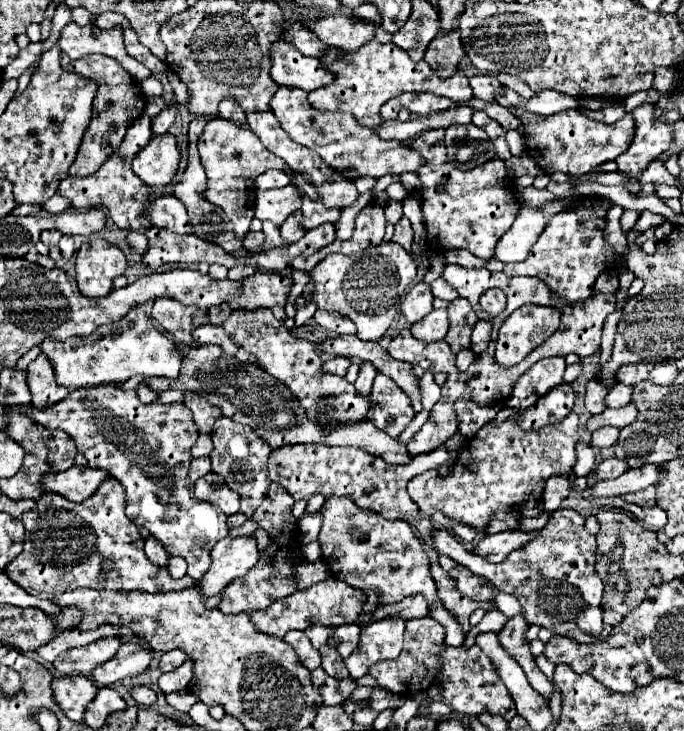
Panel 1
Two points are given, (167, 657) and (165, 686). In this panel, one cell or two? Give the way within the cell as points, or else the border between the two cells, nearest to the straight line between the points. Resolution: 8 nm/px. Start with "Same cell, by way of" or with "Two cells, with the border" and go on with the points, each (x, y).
Two cells, with the border (163, 673), (169, 671), (172, 672), (172, 670), (176, 670), (176, 668), (178, 668), (178, 666), (181, 666), (189, 657)

